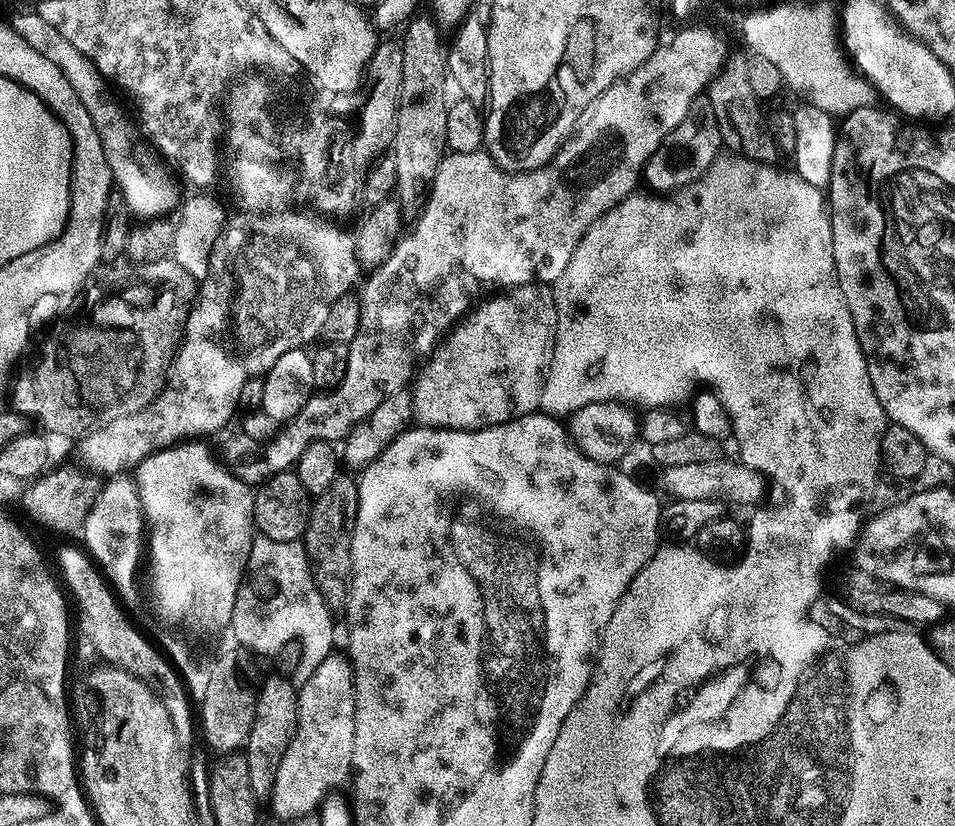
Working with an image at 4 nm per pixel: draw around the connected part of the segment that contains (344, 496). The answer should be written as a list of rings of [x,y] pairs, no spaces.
[[[341,474],[334,483],[312,500],[308,529],[304,531],[304,553],[312,568],[312,577],[329,609],[343,609],[348,600],[352,578],[352,531],[358,514],[358,480],[355,475]]]

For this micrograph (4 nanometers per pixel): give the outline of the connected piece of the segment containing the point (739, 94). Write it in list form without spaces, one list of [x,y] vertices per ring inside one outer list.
[[[721,71],[720,75],[712,80],[706,89],[706,101],[712,109],[710,115],[718,122],[720,139],[723,147],[729,153],[743,157],[745,160],[759,162],[762,165],[771,165],[771,160],[778,156],[774,142],[764,130],[764,116],[760,108],[762,101],[750,90],[750,78],[747,71]]]

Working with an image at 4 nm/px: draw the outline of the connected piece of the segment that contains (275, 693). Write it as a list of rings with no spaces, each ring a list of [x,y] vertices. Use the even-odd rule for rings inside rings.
[[[287,675],[268,676],[264,680],[264,685],[259,685],[254,726],[250,726],[248,742],[242,749],[242,762],[248,767],[250,786],[258,798],[267,797],[274,786],[274,778],[278,778],[278,766],[282,766],[282,758],[286,758],[286,750],[294,738],[298,706],[301,703],[298,688]]]

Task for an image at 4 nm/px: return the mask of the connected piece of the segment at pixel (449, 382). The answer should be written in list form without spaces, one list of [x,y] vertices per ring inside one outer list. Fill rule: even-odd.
[[[533,282],[493,296],[496,297],[485,304],[477,303],[468,315],[443,337],[439,347],[427,357],[426,363],[417,371],[410,391],[415,419],[423,427],[473,432],[479,428],[489,428],[495,424],[505,424],[529,416],[540,408],[544,376],[554,354],[558,326],[552,288]]]

